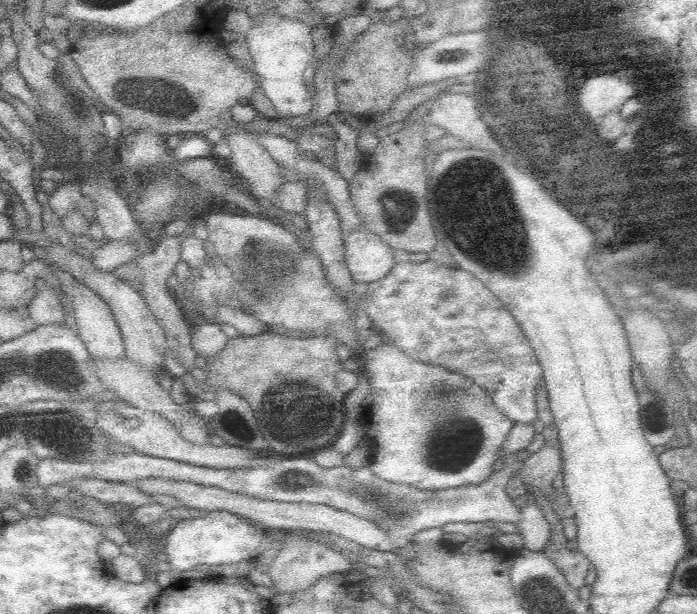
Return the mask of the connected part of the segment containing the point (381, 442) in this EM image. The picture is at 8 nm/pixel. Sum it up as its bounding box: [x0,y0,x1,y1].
[362,339,512,490]

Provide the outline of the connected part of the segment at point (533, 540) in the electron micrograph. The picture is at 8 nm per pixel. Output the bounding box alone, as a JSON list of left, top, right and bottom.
[516,504,553,552]

